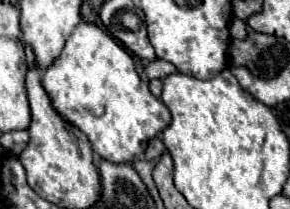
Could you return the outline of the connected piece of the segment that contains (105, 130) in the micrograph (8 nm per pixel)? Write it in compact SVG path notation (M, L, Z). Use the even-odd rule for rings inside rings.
M79 23L65 43L61 57L41 79L53 109L75 129L87 135L95 153L111 163L133 163L147 143L171 123L171 113L159 97L149 93L135 71L131 55L93 23Z

